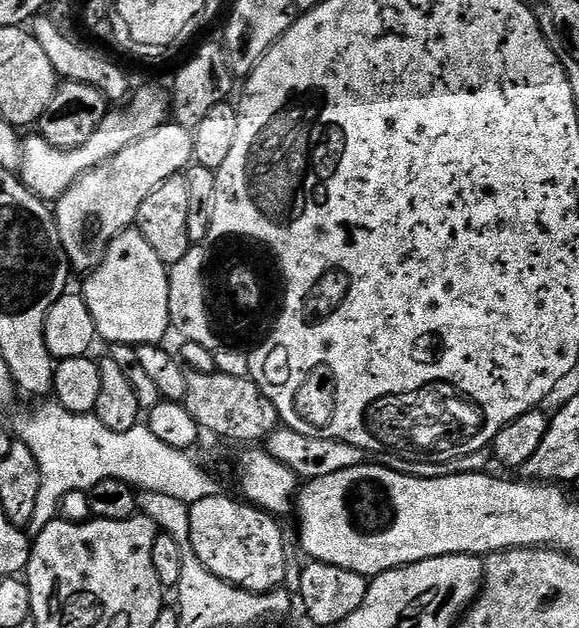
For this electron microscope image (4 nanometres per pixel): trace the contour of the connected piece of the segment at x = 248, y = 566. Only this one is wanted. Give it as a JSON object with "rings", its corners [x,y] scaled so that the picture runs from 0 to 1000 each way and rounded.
{"rings":[[[380,785],[328,803],[326,855],[333,882],[361,912],[425,941],[472,941],[491,933],[496,871],[489,866],[484,828],[425,798],[406,795]]]}

